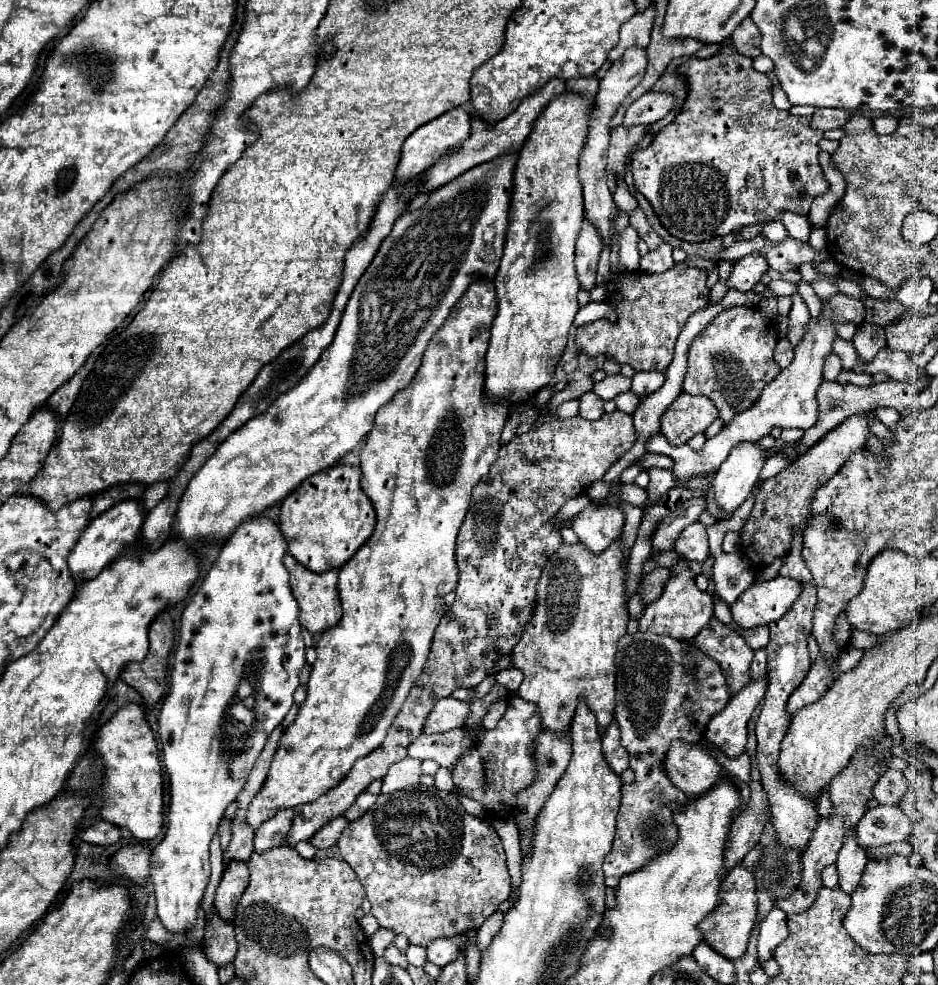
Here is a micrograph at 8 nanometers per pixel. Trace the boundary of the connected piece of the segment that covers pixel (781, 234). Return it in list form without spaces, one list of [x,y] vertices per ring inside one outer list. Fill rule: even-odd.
[[[770,220],[770,224],[764,224],[762,234],[772,244],[780,244],[780,242],[788,240],[788,230],[784,228],[784,224],[780,220]]]

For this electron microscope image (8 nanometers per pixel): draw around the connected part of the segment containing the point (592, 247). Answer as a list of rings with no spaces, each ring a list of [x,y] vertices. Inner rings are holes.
[[[584,214],[582,230],[576,238],[576,272],[580,284],[586,290],[592,290],[596,286],[594,278],[596,278],[596,264],[600,250],[602,250],[602,238],[598,236],[598,230],[592,228],[588,216]]]

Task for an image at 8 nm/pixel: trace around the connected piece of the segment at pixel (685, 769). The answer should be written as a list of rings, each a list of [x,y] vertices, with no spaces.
[[[674,740],[666,752],[664,772],[682,792],[688,796],[700,796],[722,776],[724,768],[702,744]]]

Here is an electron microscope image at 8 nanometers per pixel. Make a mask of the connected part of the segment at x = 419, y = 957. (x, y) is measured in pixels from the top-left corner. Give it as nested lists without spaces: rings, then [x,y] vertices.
[[[410,944],[408,950],[406,950],[406,958],[414,966],[424,966],[426,964],[426,950],[422,946],[412,946]]]

